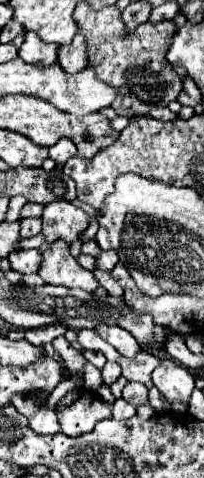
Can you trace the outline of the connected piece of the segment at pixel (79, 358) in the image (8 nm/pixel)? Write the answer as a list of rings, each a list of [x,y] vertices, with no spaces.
[[[56,337],[54,343],[56,343],[56,349],[58,349],[60,357],[62,357],[62,359],[66,361],[66,365],[68,365],[70,375],[74,375],[74,373],[82,373],[84,363],[86,363],[84,355],[82,355],[78,349],[74,349],[74,347],[66,341],[66,337]]]

